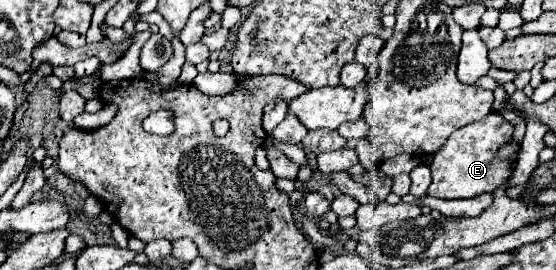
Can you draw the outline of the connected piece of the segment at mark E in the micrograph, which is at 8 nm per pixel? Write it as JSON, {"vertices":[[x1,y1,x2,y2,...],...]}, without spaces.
{"vertices":[[491,112,483,120,477,120,473,124,455,130,441,146,441,150,433,156,433,164,431,164,433,182,429,186,429,196,447,198,447,200,475,198,483,192,493,192,495,188,505,186,515,168,517,154,503,160,497,156,497,152,503,144,511,142,511,136,513,136,513,124,509,124,501,114,495,112]]}

